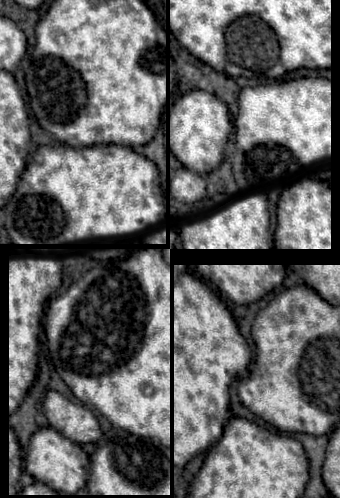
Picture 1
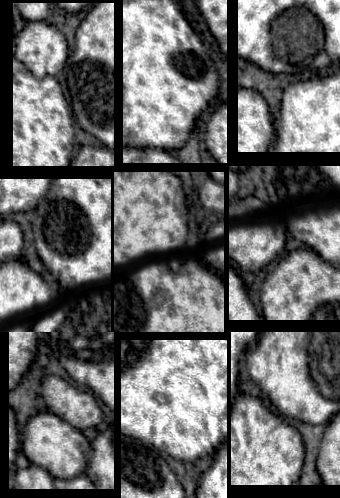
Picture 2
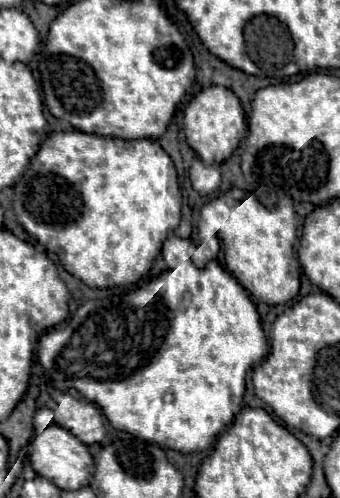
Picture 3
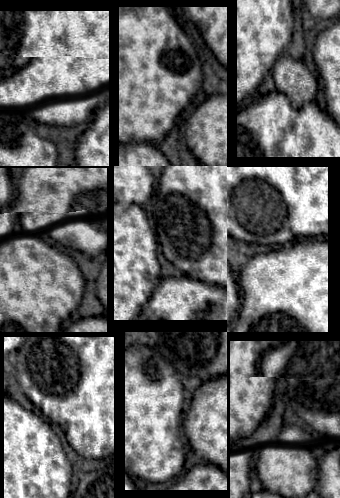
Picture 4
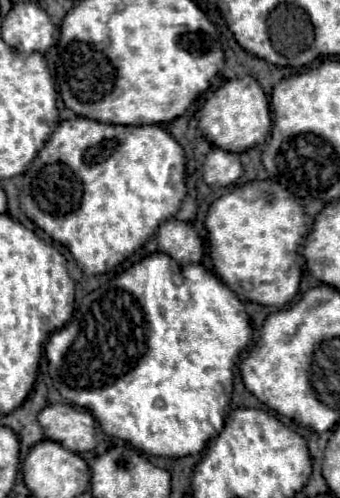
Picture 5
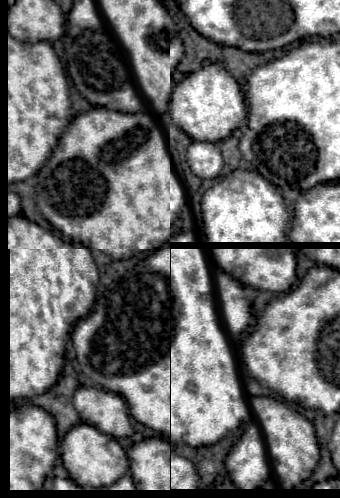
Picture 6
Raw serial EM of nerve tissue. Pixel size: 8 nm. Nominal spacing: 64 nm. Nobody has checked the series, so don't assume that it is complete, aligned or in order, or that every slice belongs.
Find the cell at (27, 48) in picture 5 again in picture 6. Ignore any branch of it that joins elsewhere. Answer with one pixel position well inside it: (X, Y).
(33, 18)

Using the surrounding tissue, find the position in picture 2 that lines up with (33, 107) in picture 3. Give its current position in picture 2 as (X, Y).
(64, 117)

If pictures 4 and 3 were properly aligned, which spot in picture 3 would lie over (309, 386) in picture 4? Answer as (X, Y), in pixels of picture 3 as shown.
(63, 373)

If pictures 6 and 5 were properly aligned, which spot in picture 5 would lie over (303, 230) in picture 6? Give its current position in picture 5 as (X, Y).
(318, 242)

